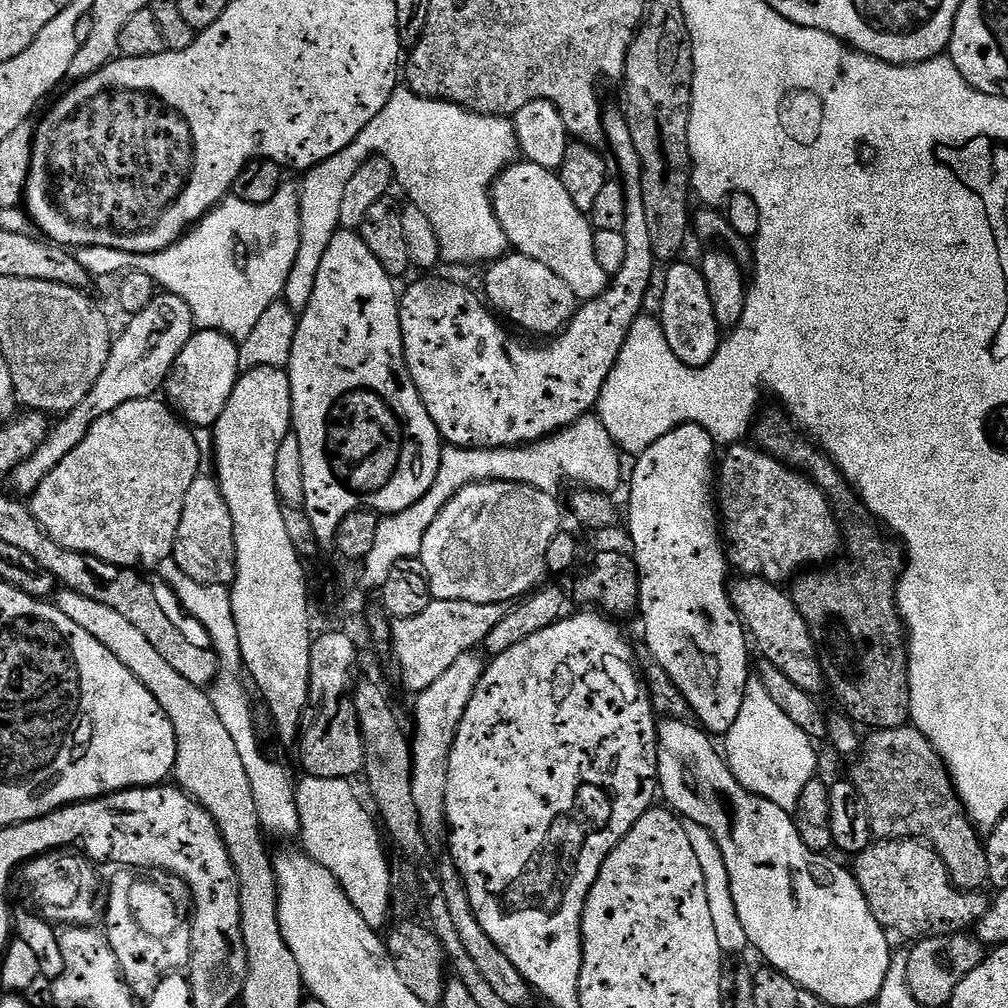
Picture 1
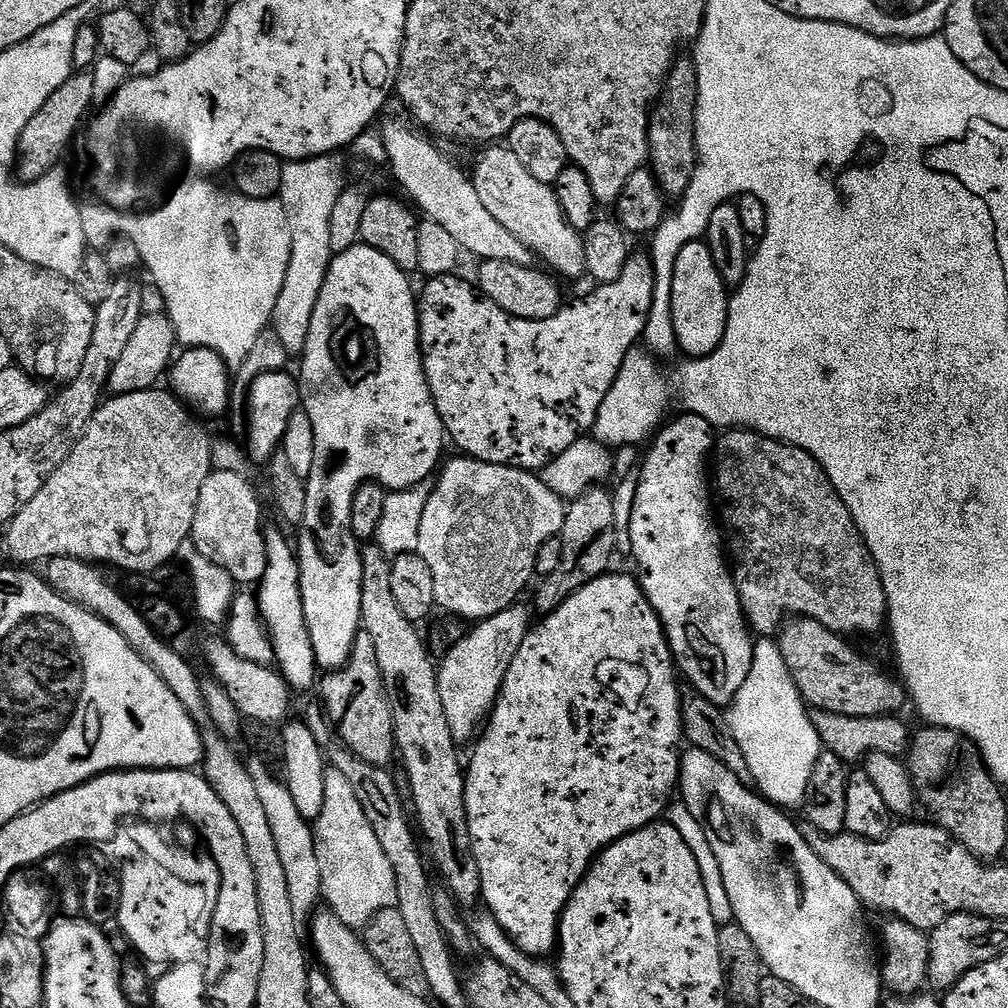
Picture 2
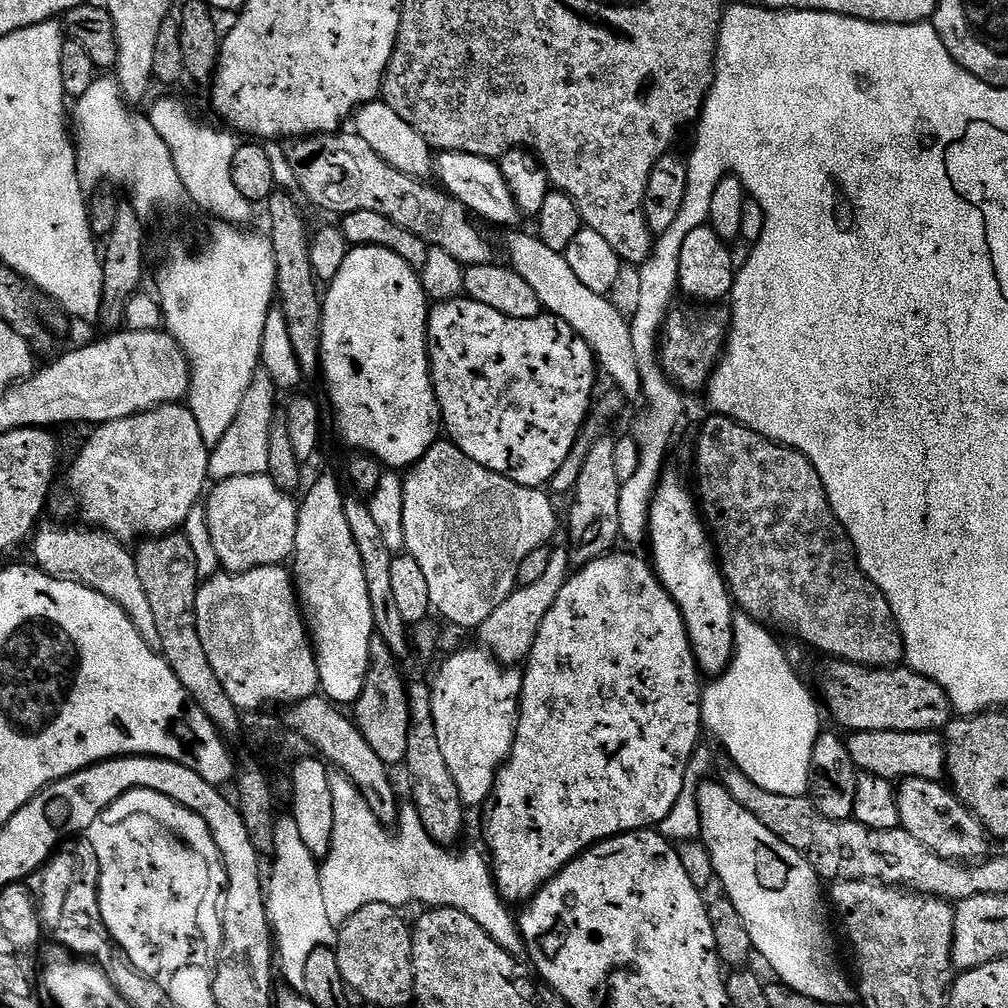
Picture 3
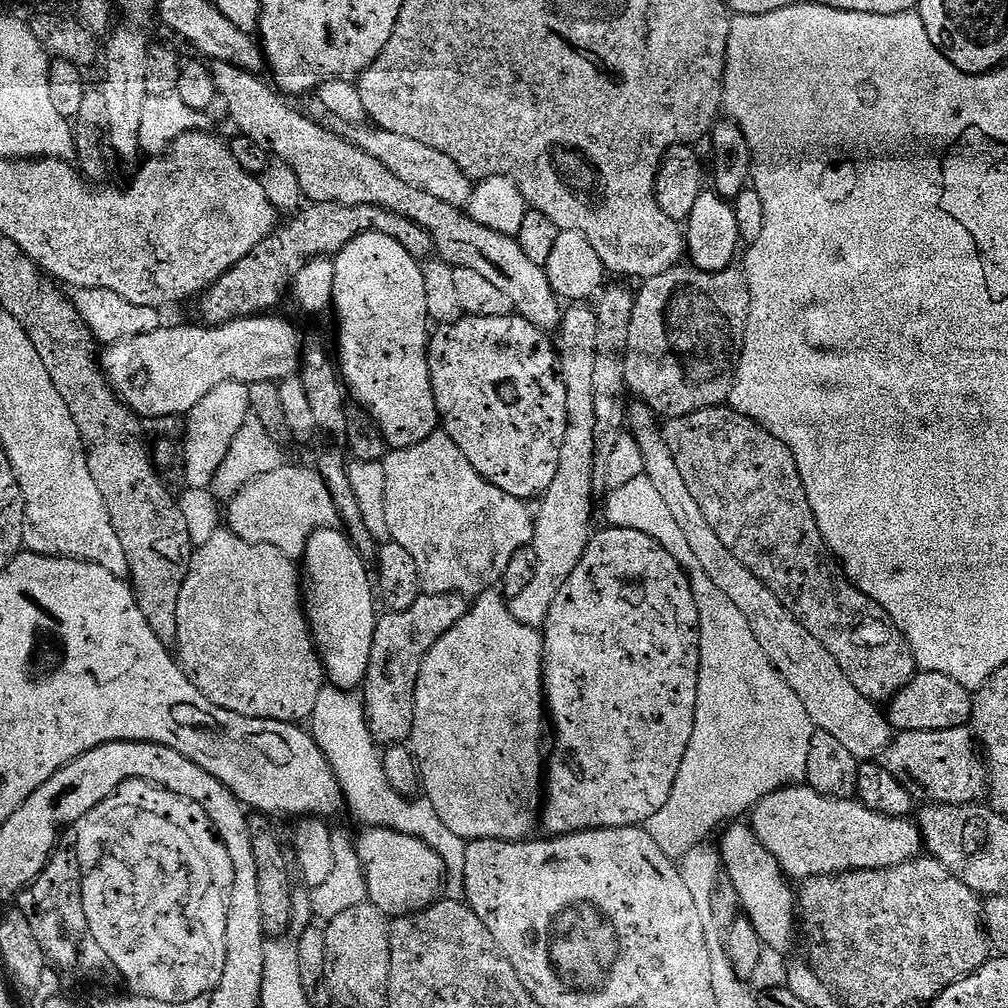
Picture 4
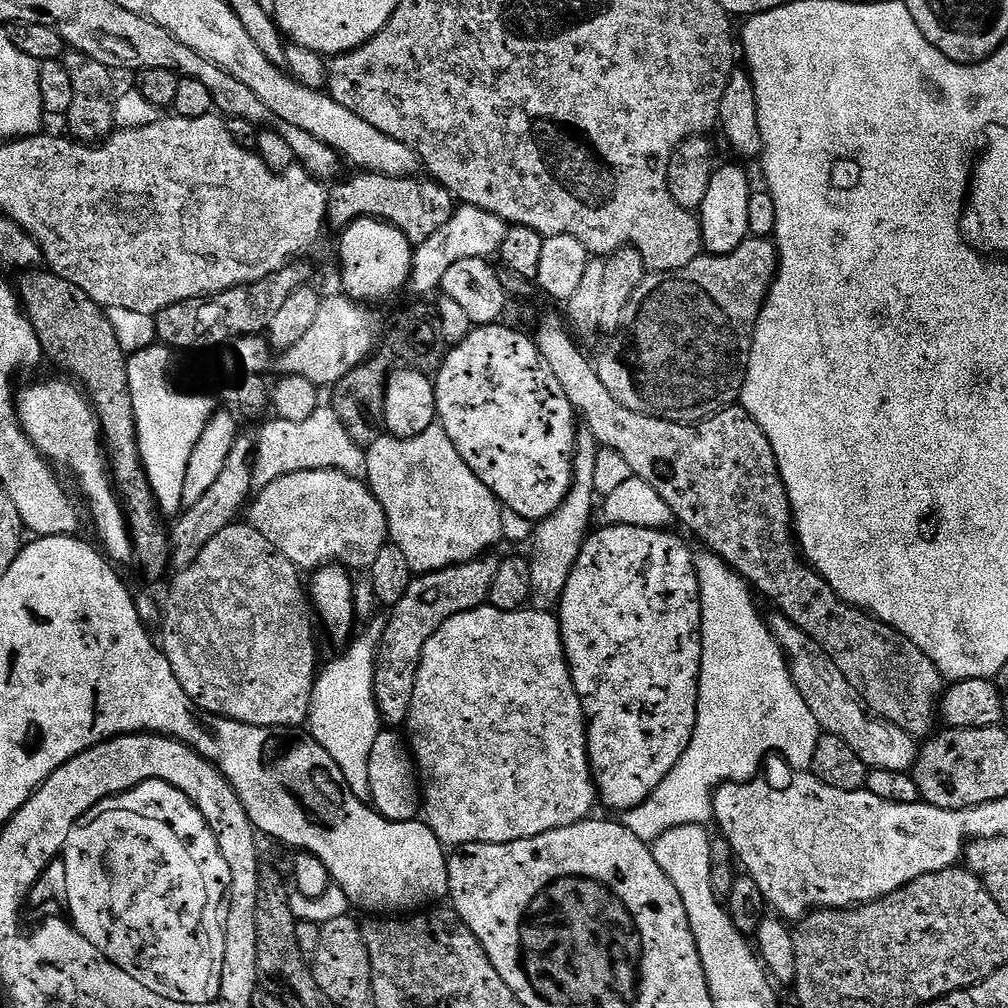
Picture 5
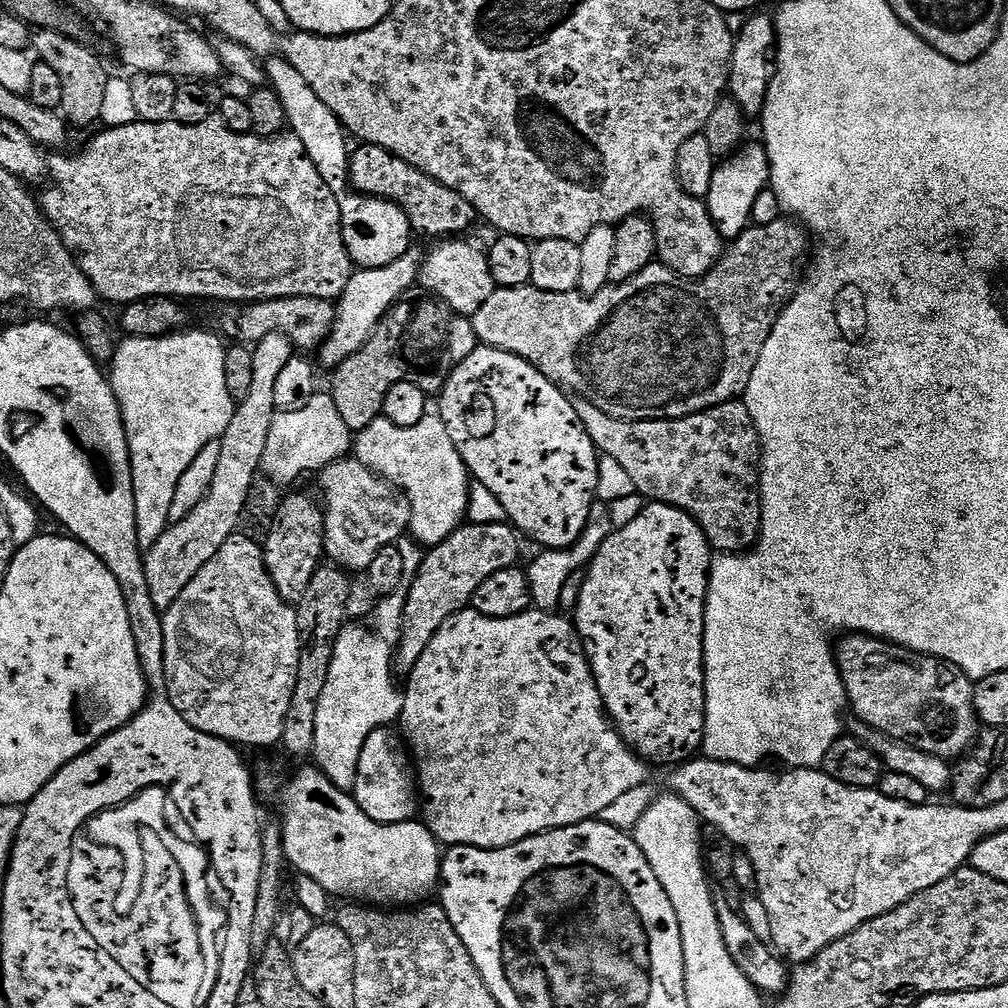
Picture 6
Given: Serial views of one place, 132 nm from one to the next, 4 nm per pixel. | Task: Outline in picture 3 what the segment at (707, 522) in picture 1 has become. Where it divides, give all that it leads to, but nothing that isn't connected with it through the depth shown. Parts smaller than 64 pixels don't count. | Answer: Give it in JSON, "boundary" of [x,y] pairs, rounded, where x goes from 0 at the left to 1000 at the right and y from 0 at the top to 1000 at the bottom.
{"boundary":[[[660,471],[651,483],[647,502],[643,506],[642,535],[645,540],[647,536],[645,556],[651,572],[675,602],[683,636],[687,639],[687,648],[695,668],[702,670],[703,667],[706,673],[713,671],[722,664],[728,649],[728,596],[718,576],[699,517],[692,507],[691,497],[671,472]]]}

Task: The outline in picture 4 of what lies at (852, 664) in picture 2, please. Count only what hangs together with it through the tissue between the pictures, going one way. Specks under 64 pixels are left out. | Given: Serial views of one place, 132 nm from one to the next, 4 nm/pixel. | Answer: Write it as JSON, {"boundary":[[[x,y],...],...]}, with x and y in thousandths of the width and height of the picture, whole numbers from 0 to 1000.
{"boundary":[[[910,666],[905,675],[880,699],[881,717],[890,727],[911,724],[946,724],[963,719],[965,688],[938,669]]]}

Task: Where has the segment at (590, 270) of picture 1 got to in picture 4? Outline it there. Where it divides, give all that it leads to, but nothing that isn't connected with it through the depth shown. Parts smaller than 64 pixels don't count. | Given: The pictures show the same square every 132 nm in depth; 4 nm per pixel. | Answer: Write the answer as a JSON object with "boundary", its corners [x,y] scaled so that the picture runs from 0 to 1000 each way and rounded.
{"boundary":[[[365,121],[352,124],[348,130],[347,138],[350,143],[363,149],[363,153],[367,153],[369,157],[375,157],[377,161],[387,165],[391,173],[395,173],[409,185],[415,185],[417,188],[431,192],[431,196],[438,196],[438,200],[453,204],[463,203],[467,198],[469,180],[456,168],[454,161],[438,153],[438,149],[431,149],[431,145],[423,145],[420,141],[411,141],[411,137],[399,137],[399,133],[387,133]]]}

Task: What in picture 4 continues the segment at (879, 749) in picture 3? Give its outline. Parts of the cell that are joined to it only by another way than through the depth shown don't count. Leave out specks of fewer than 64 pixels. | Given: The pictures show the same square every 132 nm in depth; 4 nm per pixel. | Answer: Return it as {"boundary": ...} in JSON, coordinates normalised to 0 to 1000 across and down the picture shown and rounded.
{"boundary":[[[963,721],[946,724],[911,724],[886,729],[875,757],[910,794],[922,799],[971,798],[980,784],[980,756]]]}

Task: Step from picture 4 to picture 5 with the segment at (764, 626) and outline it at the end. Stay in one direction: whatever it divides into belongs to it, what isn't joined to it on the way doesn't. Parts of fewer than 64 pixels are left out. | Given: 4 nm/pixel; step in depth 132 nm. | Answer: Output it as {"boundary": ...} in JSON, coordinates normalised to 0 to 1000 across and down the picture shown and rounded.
{"boundary":[[[763,610],[760,615],[762,624],[778,647],[778,654],[782,657],[782,664],[786,670],[788,681],[792,681],[792,688],[796,688],[796,696],[804,700],[804,708],[812,716],[814,727],[835,732],[851,752],[855,752],[862,764],[891,764],[901,766],[909,755],[911,745],[910,735],[903,728],[899,728],[889,718],[878,718],[872,712],[866,712],[853,697],[848,685],[839,677],[835,665],[827,661],[827,657],[793,623],[788,621],[779,611]]]}

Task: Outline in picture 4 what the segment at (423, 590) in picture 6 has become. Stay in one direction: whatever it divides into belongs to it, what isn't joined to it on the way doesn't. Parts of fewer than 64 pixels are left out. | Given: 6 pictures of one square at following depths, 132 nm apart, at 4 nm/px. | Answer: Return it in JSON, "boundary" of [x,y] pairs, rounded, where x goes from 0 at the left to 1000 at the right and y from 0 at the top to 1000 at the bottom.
{"boundary":[[[419,589],[407,605],[382,606],[374,614],[367,661],[359,680],[361,707],[367,728],[377,740],[397,740],[408,735],[415,669],[425,646],[463,609],[466,599],[454,589]]]}

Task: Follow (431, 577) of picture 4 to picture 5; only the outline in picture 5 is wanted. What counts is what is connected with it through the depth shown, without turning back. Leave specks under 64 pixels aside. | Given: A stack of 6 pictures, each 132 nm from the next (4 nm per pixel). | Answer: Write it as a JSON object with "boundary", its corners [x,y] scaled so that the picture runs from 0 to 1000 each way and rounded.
{"boundary":[[[436,423],[423,426],[406,437],[379,431],[364,441],[361,453],[363,479],[375,494],[385,515],[388,539],[399,546],[406,563],[421,567],[434,567],[451,560],[474,556],[498,536],[498,501],[492,491],[462,462],[458,450],[446,438],[442,427]]]}

